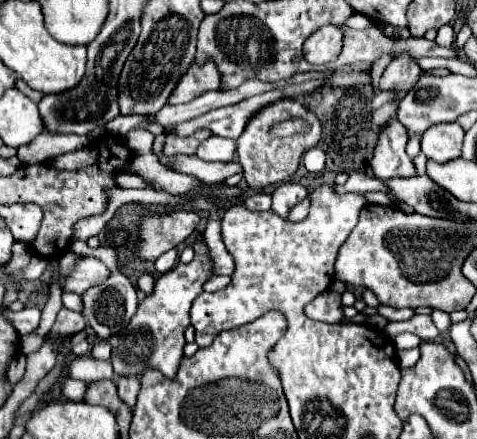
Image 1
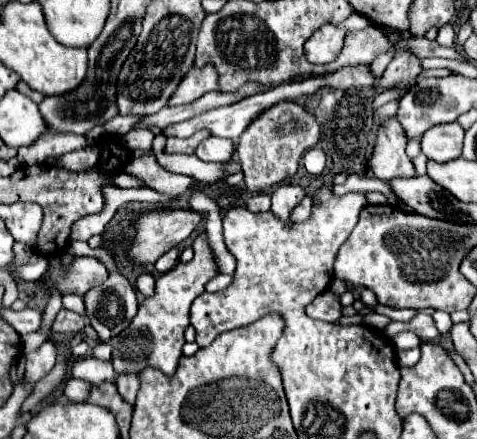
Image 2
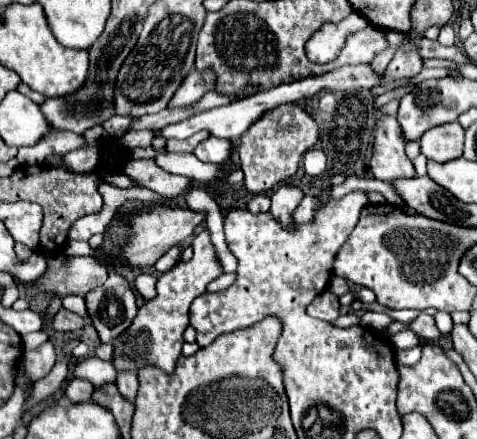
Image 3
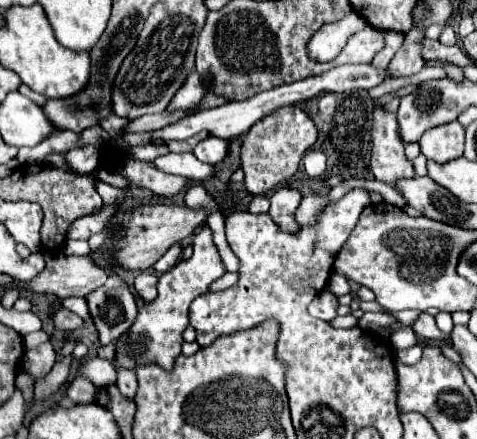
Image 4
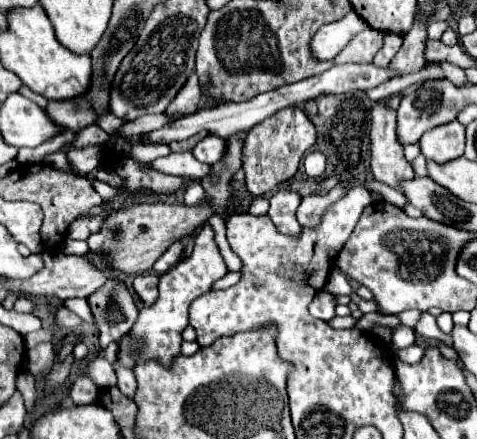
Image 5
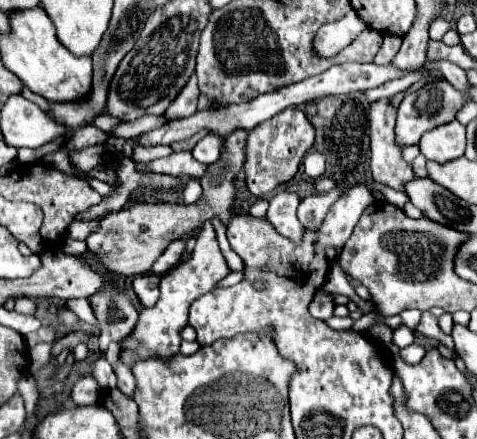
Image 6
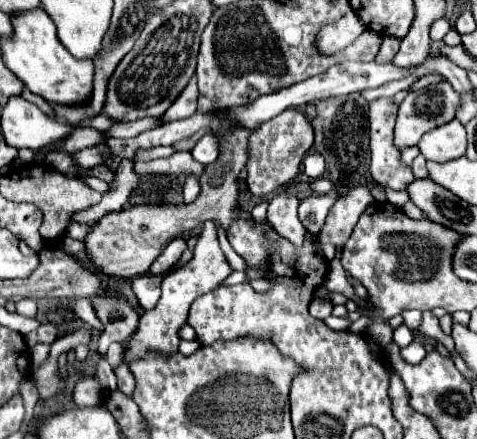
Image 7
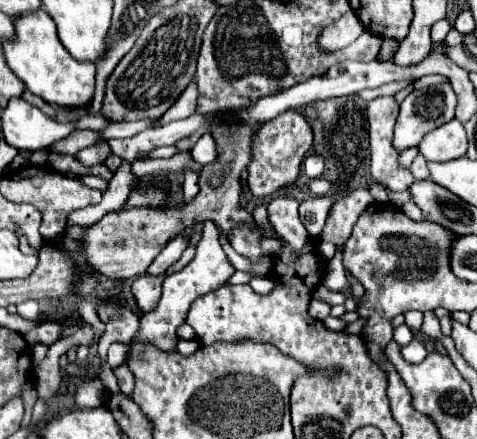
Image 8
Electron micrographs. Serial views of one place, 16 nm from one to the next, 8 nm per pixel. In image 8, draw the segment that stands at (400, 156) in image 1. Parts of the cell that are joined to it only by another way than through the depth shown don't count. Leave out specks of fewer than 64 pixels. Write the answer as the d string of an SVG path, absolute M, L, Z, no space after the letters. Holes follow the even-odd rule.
M376 98L368 102L372 178L394 192L402 192L414 182L414 176L408 168L400 166L400 152L392 144L396 116L398 104L394 102L394 98Z

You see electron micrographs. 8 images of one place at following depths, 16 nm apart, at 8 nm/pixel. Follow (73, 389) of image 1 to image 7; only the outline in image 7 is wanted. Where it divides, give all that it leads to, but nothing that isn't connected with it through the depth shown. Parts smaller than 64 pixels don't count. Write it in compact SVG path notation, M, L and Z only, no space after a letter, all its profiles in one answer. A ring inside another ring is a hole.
M86 376L76 382L72 398L74 398L76 406L98 406L98 404L102 404L104 390L98 384L98 380L94 380L92 376Z

